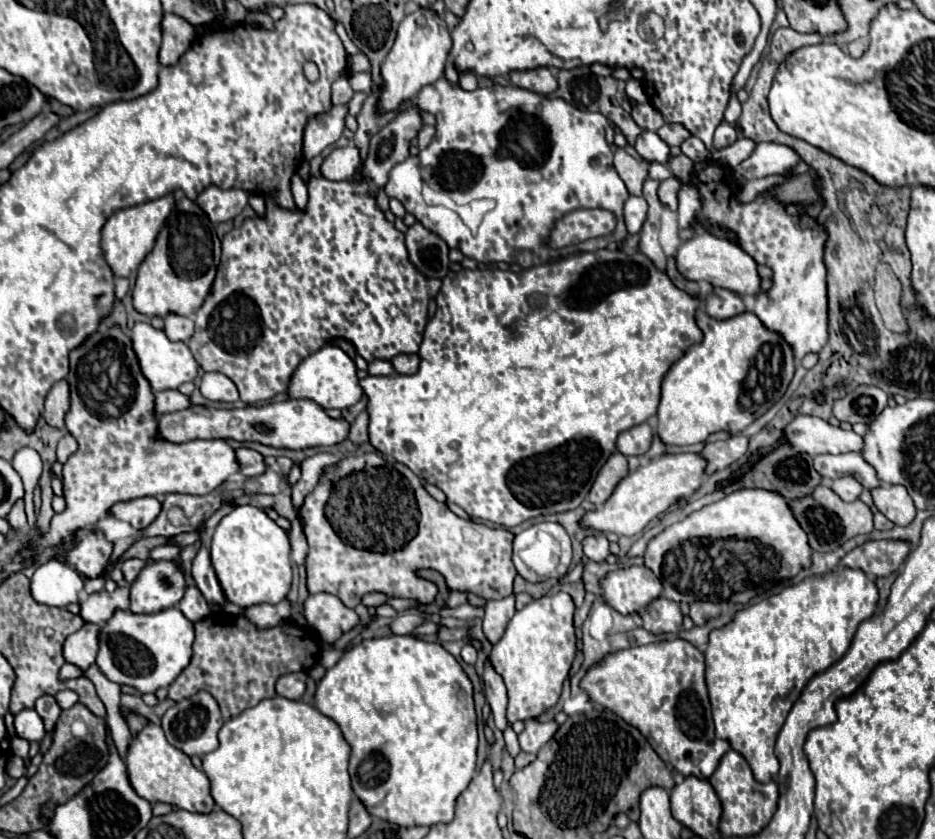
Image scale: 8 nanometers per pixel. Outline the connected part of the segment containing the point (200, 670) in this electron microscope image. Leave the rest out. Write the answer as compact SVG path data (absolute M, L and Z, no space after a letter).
M223 612L209 614L209 616L205 616L205 620L199 620L195 624L195 642L193 642L191 664L169 686L169 698L179 702L183 698L197 694L199 690L207 690L219 702L223 720L229 720L229 718L241 714L243 710L257 706L261 700L273 698L275 680L279 676L299 672L299 670L309 670L313 664L317 664L317 660L319 660L319 640L313 640L313 630L309 630L309 628L301 628L293 622L287 622L283 626L257 630L243 616L223 616Z

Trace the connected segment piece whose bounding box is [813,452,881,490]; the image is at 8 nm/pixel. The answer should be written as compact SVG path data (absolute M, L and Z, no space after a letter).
M845 452L845 454L819 454L813 458L815 470L825 480L835 480L841 476L853 476L857 478L867 490L881 486L881 480L877 480L877 474L869 464L865 464L863 456L859 452Z

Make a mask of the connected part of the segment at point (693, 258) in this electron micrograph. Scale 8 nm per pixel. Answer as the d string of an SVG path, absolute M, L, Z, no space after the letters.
M699 230L691 240L683 242L677 248L675 264L677 264L679 274L687 280L695 280L695 282L705 280L713 286L727 288L727 290L739 292L739 294L757 294L759 292L761 280L757 274L755 260L747 252L741 252L741 248L737 248L737 244L733 244L725 238L717 238L717 236L709 234L707 230Z

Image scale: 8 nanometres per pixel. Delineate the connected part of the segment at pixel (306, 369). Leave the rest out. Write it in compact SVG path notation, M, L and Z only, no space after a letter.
M327 344L315 354L307 356L299 366L297 372L293 374L291 386L289 386L289 396L291 398L311 398L323 408L347 408L353 406L361 400L363 388L359 386L359 376L357 376L357 366L355 362L337 346Z

